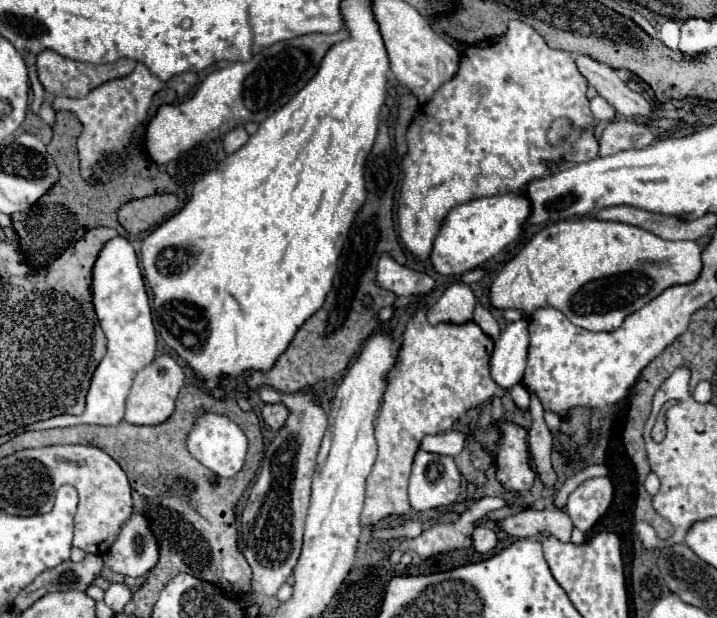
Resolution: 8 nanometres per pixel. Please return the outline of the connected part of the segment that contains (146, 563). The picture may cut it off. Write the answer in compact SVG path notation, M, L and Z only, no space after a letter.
M131 513L117 541L103 553L103 561L109 569L125 577L147 575L159 561L157 537L149 529L149 519L141 513Z

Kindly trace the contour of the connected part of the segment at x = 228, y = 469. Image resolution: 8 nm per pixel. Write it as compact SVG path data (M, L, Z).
M205 411L203 415L197 417L197 421L187 437L187 449L209 471L217 473L219 477L233 477L235 473L241 471L241 467L245 463L247 437L241 431L241 427L237 423L233 423L227 415Z

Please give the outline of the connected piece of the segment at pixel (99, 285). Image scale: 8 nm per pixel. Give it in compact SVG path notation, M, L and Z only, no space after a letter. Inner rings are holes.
M113 237L101 247L97 261L93 263L93 309L97 313L99 325L107 337L107 353L99 367L93 371L89 399L85 411L79 417L63 415L51 417L49 421L37 421L24 430L44 430L51 427L69 427L79 423L93 423L93 425L117 425L125 413L125 399L131 389L133 377L139 369L149 365L155 357L157 337L153 327L153 317L149 309L149 297L145 291L145 283L139 271L137 255L125 237Z

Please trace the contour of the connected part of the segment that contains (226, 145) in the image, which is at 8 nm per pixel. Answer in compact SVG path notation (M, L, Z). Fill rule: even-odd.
M235 127L233 131L229 131L223 139L223 149L225 153L235 153L241 145L245 145L249 139L249 133L245 131L245 127Z

